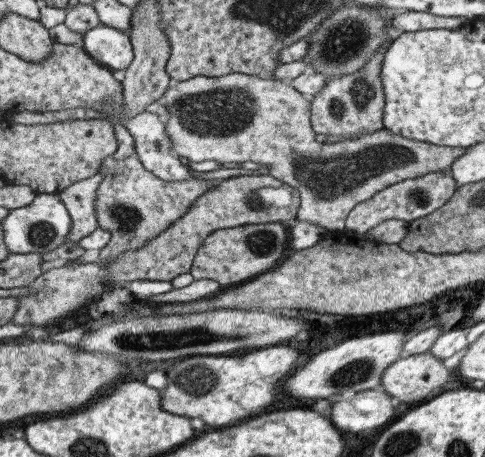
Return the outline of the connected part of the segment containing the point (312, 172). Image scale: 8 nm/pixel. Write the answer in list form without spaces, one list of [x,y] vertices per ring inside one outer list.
[[[229,73],[225,76],[194,76],[189,80],[182,80],[181,82],[172,82],[166,88],[166,91],[159,99],[167,112],[169,112],[169,118],[165,123],[165,132],[169,137],[172,144],[172,150],[179,157],[186,158],[189,162],[203,162],[207,160],[213,160],[215,162],[255,162],[263,167],[269,169],[269,175],[272,178],[280,180],[283,184],[290,186],[293,192],[299,194],[299,206],[296,211],[295,219],[298,221],[307,221],[321,228],[326,228],[330,233],[341,232],[344,229],[344,220],[348,215],[348,212],[361,201],[370,199],[373,193],[379,192],[387,185],[399,182],[400,180],[407,178],[419,178],[419,176],[425,176],[425,174],[433,174],[433,172],[441,172],[441,174],[450,172],[450,164],[462,154],[462,150],[458,148],[441,146],[431,144],[428,142],[421,142],[416,140],[406,139],[404,136],[392,133],[387,129],[379,129],[361,136],[357,136],[355,139],[345,140],[328,140],[325,142],[317,142],[315,140],[315,134],[310,127],[310,101],[305,98],[297,89],[287,85],[284,81],[275,79],[262,79],[253,75],[241,74],[241,73]]]

